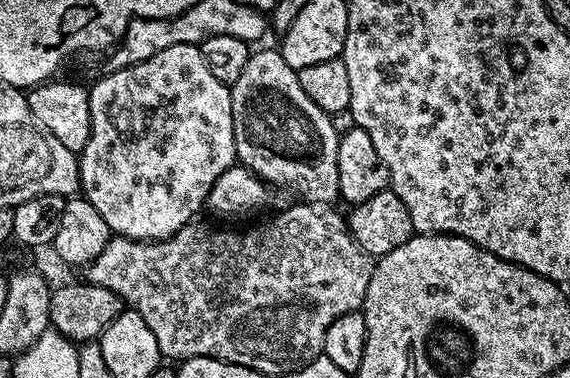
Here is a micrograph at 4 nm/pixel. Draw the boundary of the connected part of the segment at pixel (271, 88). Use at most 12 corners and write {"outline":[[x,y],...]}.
{"outline":[[282,52],[229,86],[235,155],[320,207],[339,197],[330,116]]}

